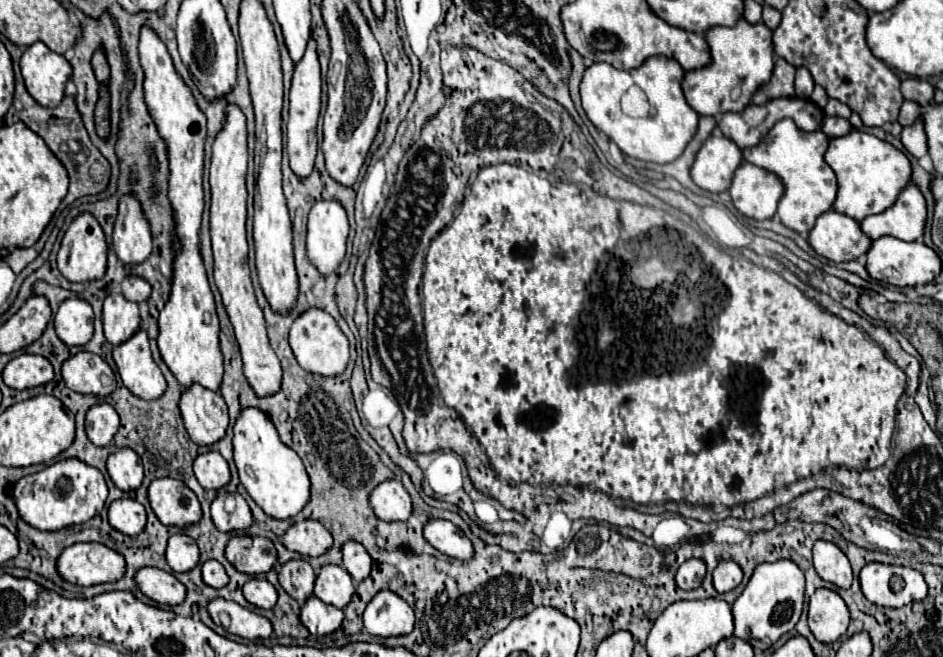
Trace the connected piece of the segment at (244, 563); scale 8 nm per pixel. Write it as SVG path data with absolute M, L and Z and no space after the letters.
M233 535L225 547L227 561L241 573L257 575L267 573L275 561L275 547L265 537L249 537L249 535Z

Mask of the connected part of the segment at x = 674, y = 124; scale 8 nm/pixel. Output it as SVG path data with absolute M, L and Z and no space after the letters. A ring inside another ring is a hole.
M663 55L649 57L643 65L631 71L619 71L609 63L593 63L585 69L581 79L583 109L589 121L597 129L601 129L613 143L617 143L617 147L625 155L653 163L669 163L683 153L685 145L697 129L697 113L687 105L681 91L683 73L685 71L677 61ZM631 85L639 85L649 99L651 109L645 117L633 119L621 111L619 99Z

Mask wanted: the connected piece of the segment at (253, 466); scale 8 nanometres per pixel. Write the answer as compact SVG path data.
M243 407L233 425L233 459L241 485L251 499L271 517L289 519L295 517L309 501L309 477L299 455L287 447L269 421L267 413L257 407Z

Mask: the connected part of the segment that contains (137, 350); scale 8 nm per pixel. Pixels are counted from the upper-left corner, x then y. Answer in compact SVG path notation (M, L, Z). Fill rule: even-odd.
M139 327L127 341L113 347L113 361L123 379L123 385L141 399L157 399L165 393L167 383L151 357L149 337Z

